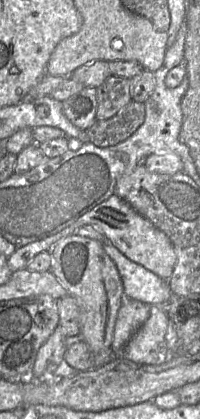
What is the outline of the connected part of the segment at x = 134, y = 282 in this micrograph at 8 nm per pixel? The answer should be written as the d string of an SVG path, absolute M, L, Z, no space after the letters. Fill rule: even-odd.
M107 241L103 248L116 264L127 299L139 300L150 306L164 307L167 304L171 297L168 280L133 262Z

